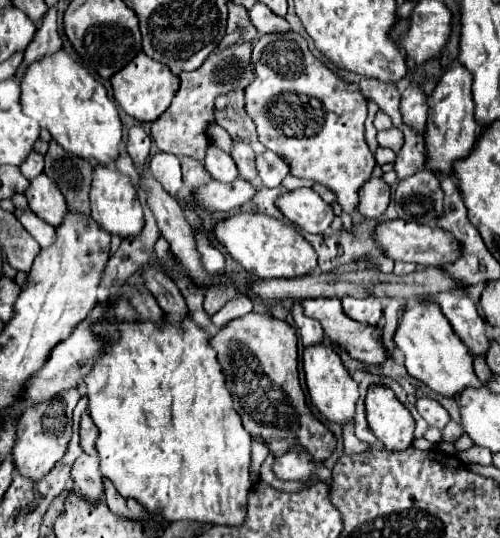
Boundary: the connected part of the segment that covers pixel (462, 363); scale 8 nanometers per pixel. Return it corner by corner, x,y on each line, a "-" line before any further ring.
421,298
409,300
395,334
395,344
405,354
407,374
445,398
457,398
465,388
483,386
473,370
469,348
461,342
461,338
457,338
449,320
441,314
437,304
423,302

